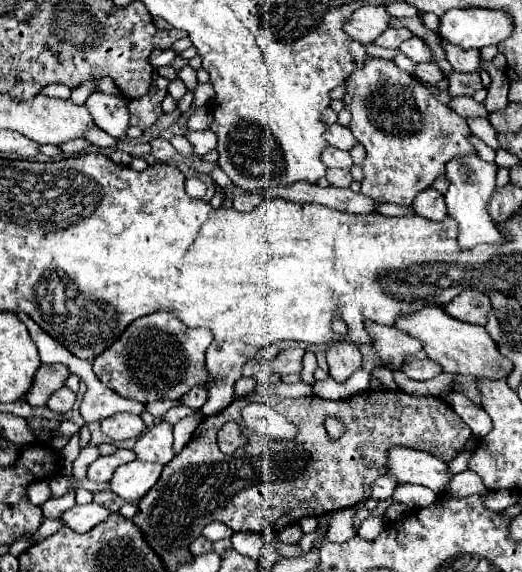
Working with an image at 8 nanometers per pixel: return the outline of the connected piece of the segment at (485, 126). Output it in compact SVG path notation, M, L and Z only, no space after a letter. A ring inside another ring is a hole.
M469 118L467 120L471 132L481 138L485 144L489 144L493 150L499 150L499 142L497 142L497 136L495 136L495 130L491 128L489 120L487 118Z

